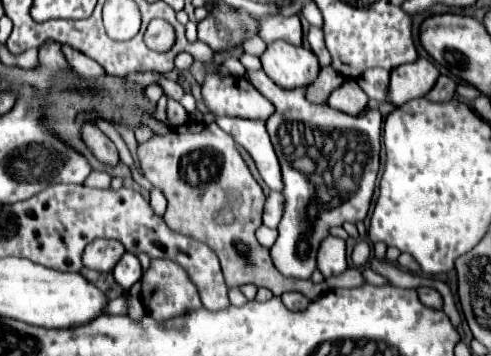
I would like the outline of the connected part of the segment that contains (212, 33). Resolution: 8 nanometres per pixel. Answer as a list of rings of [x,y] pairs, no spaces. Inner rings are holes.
[[[213,1],[209,15],[197,23],[197,29],[203,43],[215,51],[229,53],[241,47],[247,37],[257,35],[259,23],[243,9],[235,9],[223,1]]]

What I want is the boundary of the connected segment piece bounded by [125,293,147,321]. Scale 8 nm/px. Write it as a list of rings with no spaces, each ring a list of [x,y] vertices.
[[[125,293],[125,295],[127,295],[127,315],[129,315],[131,319],[135,319],[135,321],[143,319],[147,313],[145,313],[139,297],[133,297],[133,295],[129,295],[129,293]]]

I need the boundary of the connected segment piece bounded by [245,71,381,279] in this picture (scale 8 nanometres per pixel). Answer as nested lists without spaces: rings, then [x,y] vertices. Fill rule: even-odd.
[[[247,71],[245,75],[251,85],[267,97],[275,105],[275,113],[265,121],[267,123],[267,133],[271,137],[271,143],[275,147],[275,153],[281,163],[283,171],[283,195],[287,201],[285,215],[279,223],[279,237],[275,245],[271,247],[271,259],[281,275],[295,277],[295,279],[309,279],[311,273],[317,267],[317,249],[323,237],[329,235],[329,227],[341,225],[343,221],[363,221],[371,197],[375,191],[375,181],[379,173],[379,151],[381,151],[381,113],[375,111],[365,111],[357,117],[335,111],[333,107],[327,105],[313,105],[305,99],[303,89],[281,89],[275,85],[263,71]],[[301,151],[305,151],[307,161],[301,163]]]

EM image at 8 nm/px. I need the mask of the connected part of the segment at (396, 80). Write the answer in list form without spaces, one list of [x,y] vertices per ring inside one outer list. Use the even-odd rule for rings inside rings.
[[[419,57],[415,63],[399,65],[391,77],[389,101],[399,107],[411,99],[425,97],[427,91],[431,91],[431,87],[435,85],[437,77],[437,67],[423,57]]]

